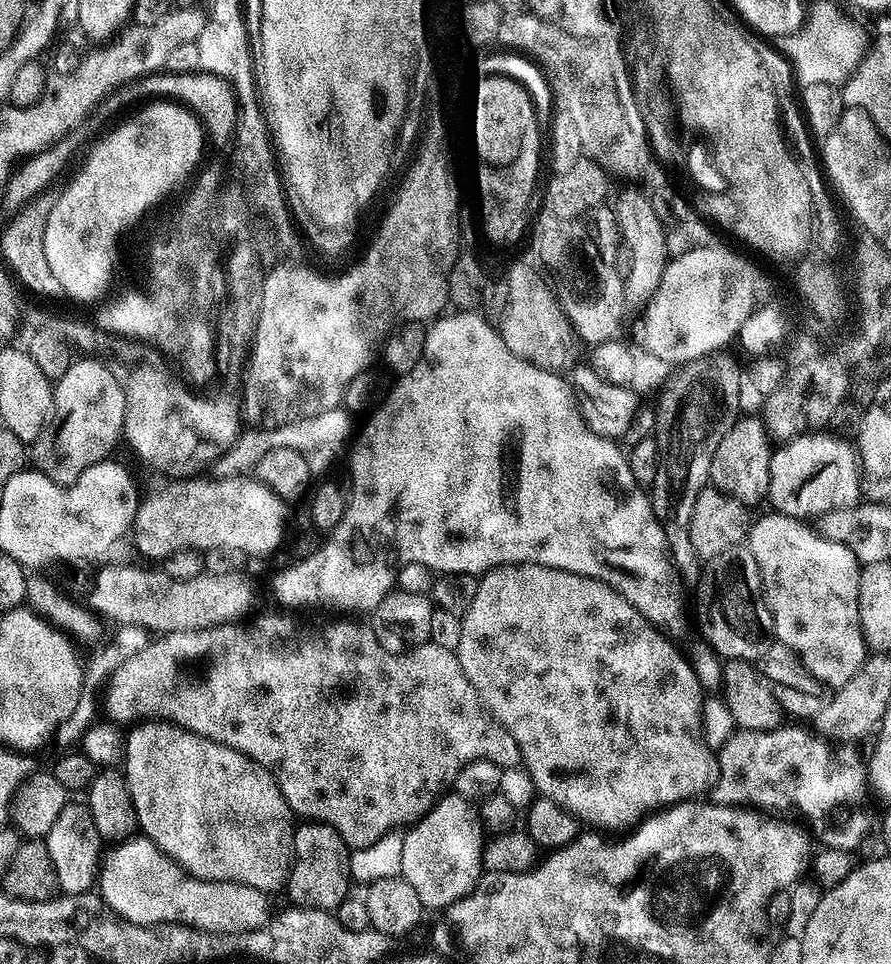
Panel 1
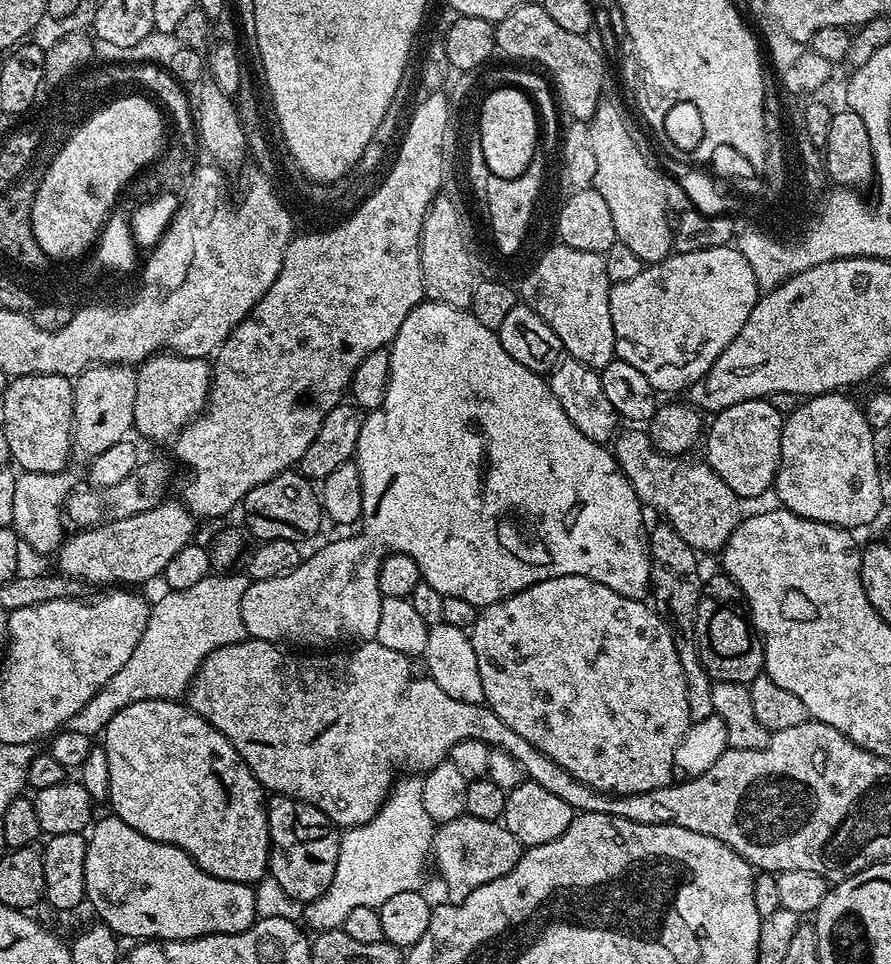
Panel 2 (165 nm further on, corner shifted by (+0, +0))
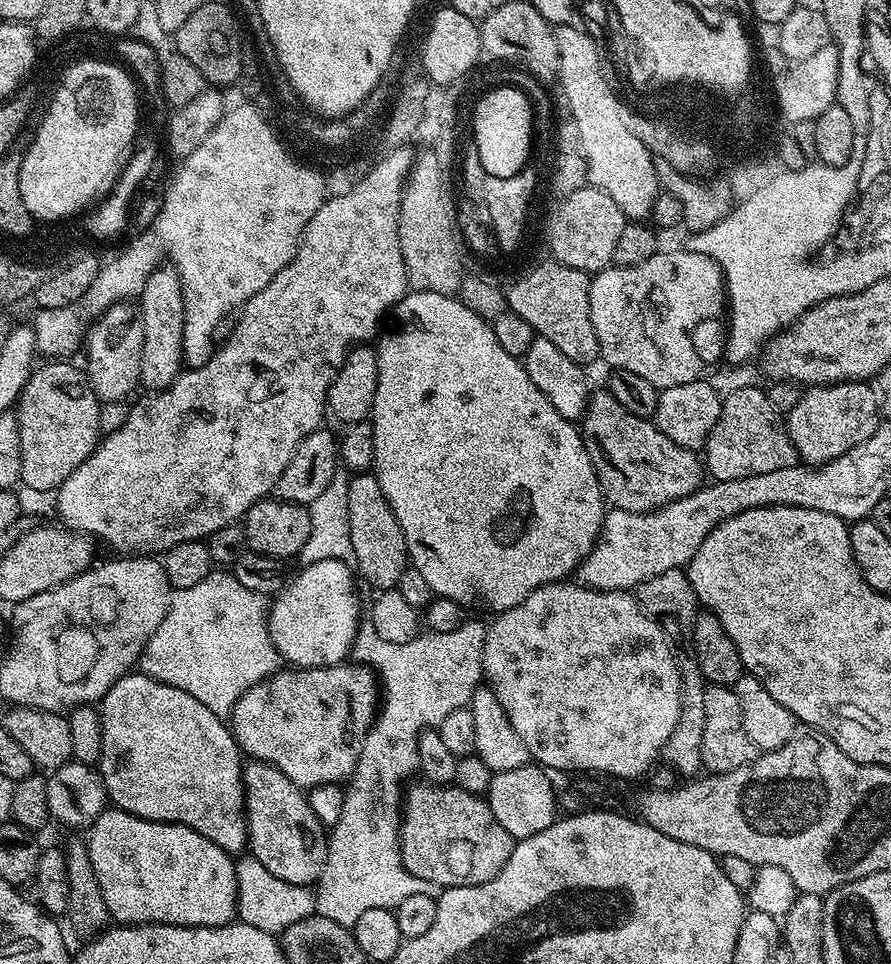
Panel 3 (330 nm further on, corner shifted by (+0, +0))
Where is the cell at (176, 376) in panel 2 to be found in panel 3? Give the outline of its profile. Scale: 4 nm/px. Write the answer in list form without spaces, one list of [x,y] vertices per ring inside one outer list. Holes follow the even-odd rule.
[[[156,266],[139,294],[142,322],[142,366],[140,384],[153,393],[165,391],[180,375],[184,362],[184,295],[175,267]]]

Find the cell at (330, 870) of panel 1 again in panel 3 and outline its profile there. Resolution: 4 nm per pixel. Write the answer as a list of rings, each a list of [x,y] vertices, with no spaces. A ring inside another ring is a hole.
[[[249,759],[244,764],[244,817],[248,819],[248,848],[274,878],[282,878],[282,882],[315,885],[316,879],[322,874],[322,866],[326,866],[326,854],[328,853],[328,832],[325,825],[310,810],[310,802],[305,789],[300,788],[282,770],[270,766],[261,760]]]

